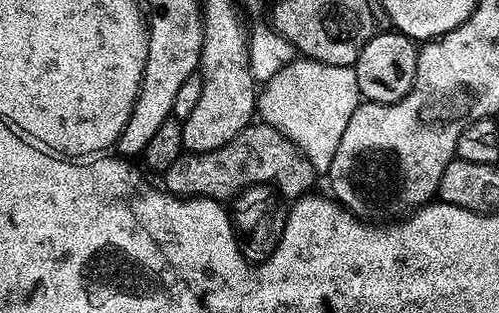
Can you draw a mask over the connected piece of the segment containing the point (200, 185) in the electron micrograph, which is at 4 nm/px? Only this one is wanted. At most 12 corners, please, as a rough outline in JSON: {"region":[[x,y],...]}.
{"region":[[256,121],[222,149],[162,173],[186,199],[235,200],[272,185],[285,200],[318,173],[281,131]]}

